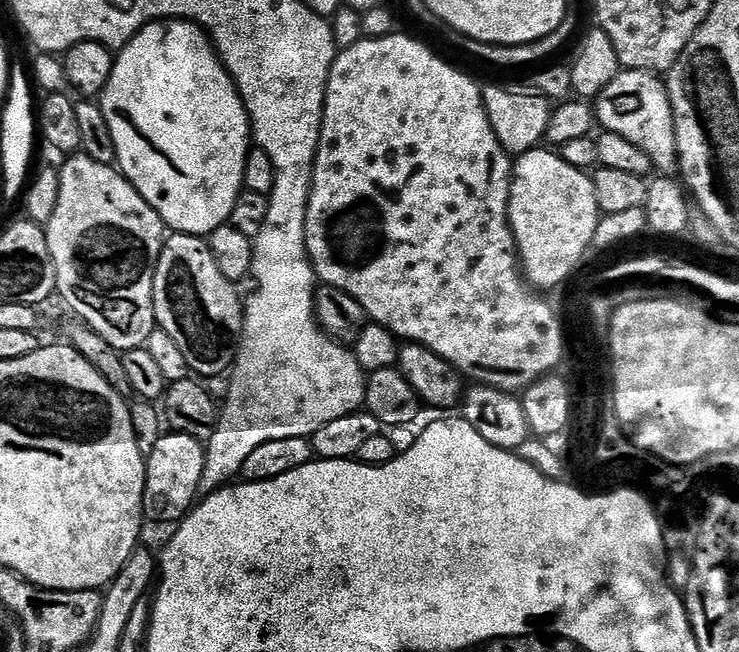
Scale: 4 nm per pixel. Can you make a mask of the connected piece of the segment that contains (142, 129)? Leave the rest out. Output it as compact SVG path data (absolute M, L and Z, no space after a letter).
M179 18L147 24L129 44L119 49L112 66L112 73L98 97L98 103L104 112L106 126L110 126L110 134L114 138L116 164L120 171L138 190L138 194L142 194L142 198L146 198L149 206L164 219L165 225L172 232L184 232L187 236L207 238L211 232L218 230L218 226L231 221L234 202L238 202L238 194L244 188L244 167L250 147L250 121L248 112L244 108L244 100L232 80L232 75L225 70L220 55L216 53L216 45L199 24Z

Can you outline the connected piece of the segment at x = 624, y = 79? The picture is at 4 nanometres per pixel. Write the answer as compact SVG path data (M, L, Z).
M633 68L622 70L595 97L594 111L597 125L605 132L622 134L626 142L634 142L638 150L646 150L650 154L653 169L660 174L672 174L680 163L678 142L676 141L676 123L674 110L670 102L668 85L657 73L643 72Z

